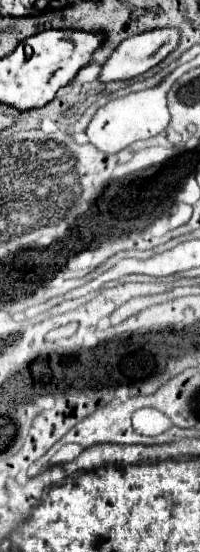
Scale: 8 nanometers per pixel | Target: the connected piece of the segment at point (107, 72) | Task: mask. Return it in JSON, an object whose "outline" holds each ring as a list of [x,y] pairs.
{"outline":[[[158,28],[126,38],[102,64],[102,82],[130,80],[162,62],[178,44],[176,28]]]}

